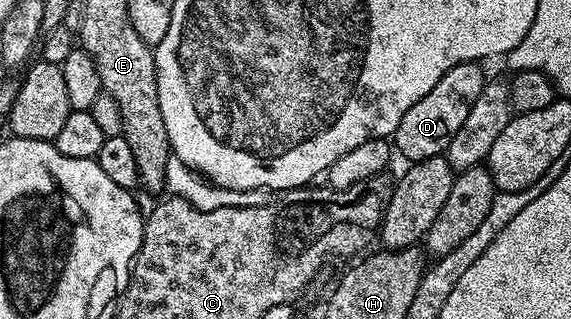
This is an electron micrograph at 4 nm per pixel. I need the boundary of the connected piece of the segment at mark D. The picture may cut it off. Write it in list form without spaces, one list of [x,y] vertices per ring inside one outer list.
[[[466,62],[449,68],[439,83],[401,116],[401,124],[397,124],[393,135],[393,146],[407,157],[408,163],[446,155],[453,136],[461,132],[461,124],[465,124],[473,104],[477,104],[477,96],[483,91],[485,75],[481,67],[479,62]]]

